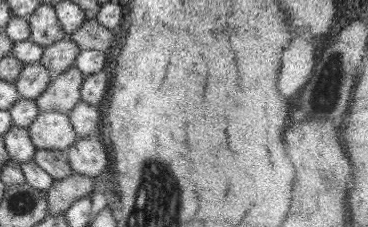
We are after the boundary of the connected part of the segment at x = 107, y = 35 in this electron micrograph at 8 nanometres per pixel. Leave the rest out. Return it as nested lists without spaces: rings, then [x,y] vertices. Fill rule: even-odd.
[[[86,19],[81,27],[78,27],[69,39],[73,40],[81,50],[99,50],[106,52],[111,49],[115,37],[114,31],[103,27],[98,19]]]

